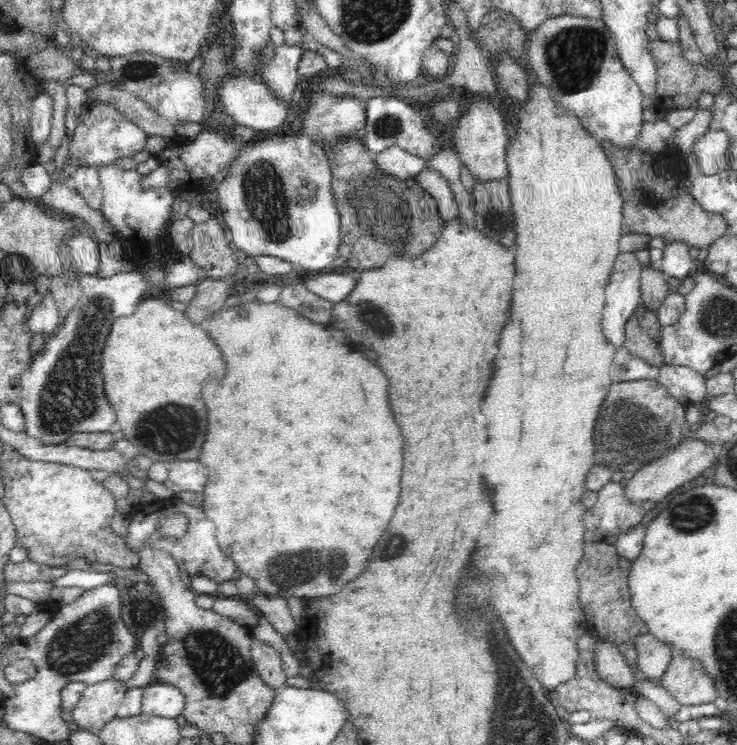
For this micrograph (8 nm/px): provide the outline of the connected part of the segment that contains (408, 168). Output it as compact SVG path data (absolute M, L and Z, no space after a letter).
M390 146L383 152L374 155L374 160L382 173L397 178L409 180L425 170L426 161L418 155L410 155L398 146Z

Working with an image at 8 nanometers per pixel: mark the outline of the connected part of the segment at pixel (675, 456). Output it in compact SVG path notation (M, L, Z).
M684 438L684 440L674 447L668 454L653 460L646 466L639 468L623 487L623 494L626 498L635 503L642 503L645 500L652 502L660 502L662 498L666 498L672 490L676 490L682 484L692 482L694 478L700 478L702 472L710 470L714 461L716 461L716 453L719 452L717 443L709 443L700 439Z

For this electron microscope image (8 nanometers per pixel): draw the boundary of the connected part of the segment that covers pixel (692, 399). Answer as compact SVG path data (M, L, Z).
M664 365L659 368L657 381L683 403L703 404L705 401L705 376L688 367Z

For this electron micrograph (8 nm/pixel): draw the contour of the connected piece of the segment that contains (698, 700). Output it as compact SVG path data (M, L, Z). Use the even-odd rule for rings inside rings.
M676 652L665 674L657 681L682 706L714 702L717 689L714 680L704 672L698 660L688 660Z

